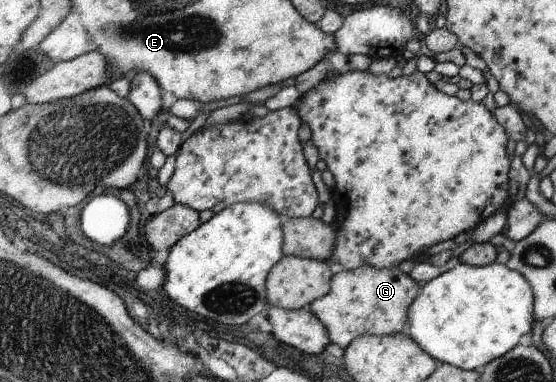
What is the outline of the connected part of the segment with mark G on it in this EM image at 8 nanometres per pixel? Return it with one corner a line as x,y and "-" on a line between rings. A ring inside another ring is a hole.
371,266
344,270
333,276
330,292
309,306
325,324
330,343
346,348
362,335
390,336
401,334
408,324
408,311
419,295
419,286
409,273
402,269
377,269

